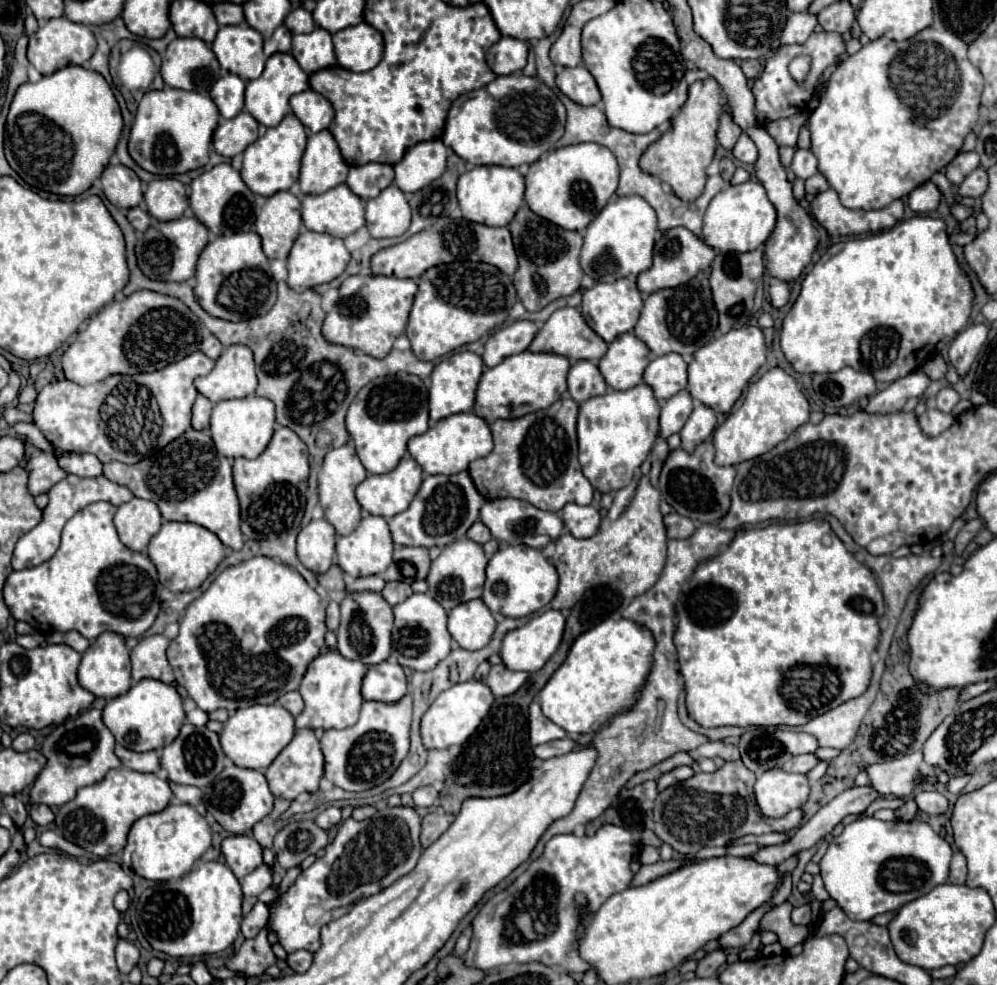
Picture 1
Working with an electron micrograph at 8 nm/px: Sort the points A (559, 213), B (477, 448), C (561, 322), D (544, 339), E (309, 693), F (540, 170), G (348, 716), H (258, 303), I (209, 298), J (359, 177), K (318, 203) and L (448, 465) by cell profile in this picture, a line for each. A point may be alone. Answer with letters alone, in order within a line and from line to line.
A F
B L
C D
E G
H I
J
K

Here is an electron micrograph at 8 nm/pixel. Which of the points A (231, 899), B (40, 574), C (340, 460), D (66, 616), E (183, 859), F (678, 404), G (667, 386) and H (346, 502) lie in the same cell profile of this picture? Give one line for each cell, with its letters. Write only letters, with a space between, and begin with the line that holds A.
A
B D
C H
E
F
G

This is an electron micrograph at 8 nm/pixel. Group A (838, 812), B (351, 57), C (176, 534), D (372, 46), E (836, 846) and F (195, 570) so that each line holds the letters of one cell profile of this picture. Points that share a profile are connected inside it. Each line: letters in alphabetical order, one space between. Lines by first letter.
A
B D
C F
E

